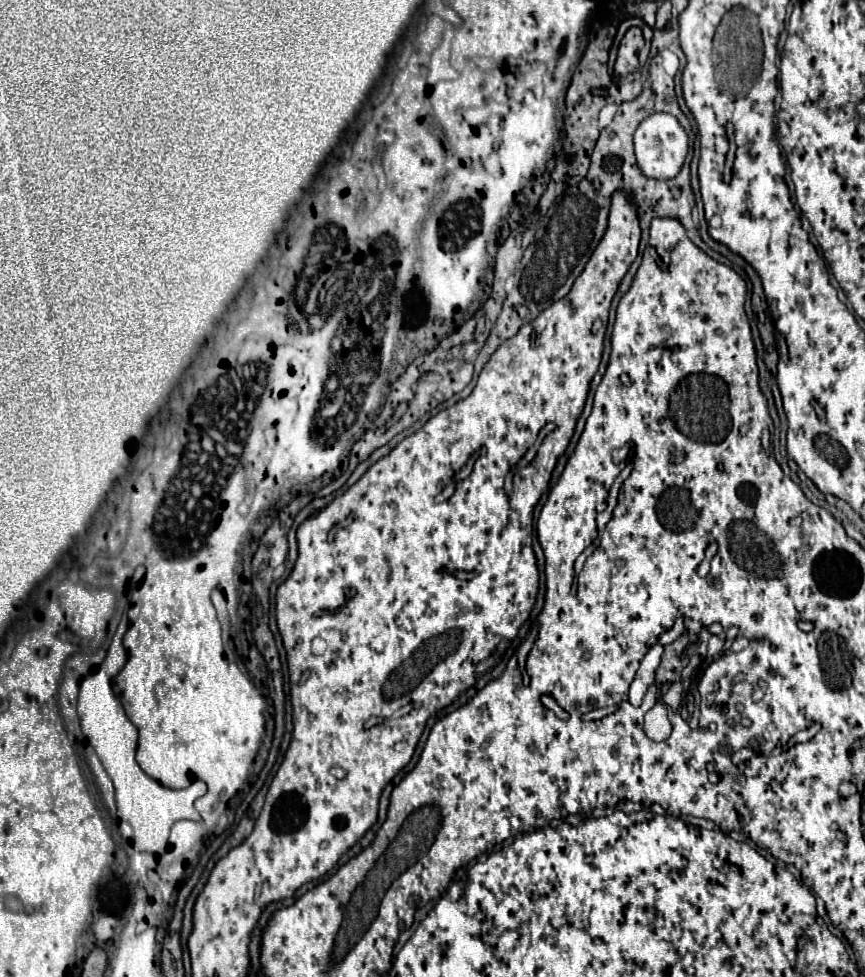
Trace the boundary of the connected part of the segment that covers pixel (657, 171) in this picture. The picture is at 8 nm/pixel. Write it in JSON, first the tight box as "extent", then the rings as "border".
{"extent":[635,113,689,179],"border":[[[653,113],[649,115],[635,131],[635,157],[639,169],[653,179],[673,179],[687,157],[689,137],[679,121],[669,113]]]}

